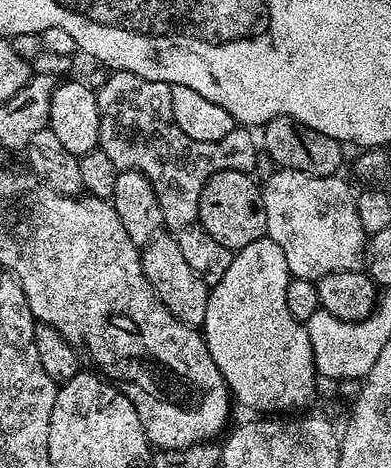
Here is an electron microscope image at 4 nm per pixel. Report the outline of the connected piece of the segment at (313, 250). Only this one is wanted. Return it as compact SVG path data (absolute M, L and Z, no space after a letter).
M286 168L274 171L268 179L270 180L264 181L261 189L265 207L265 230L267 236L283 250L290 277L316 282L327 274L352 272L362 267L367 233L359 222L354 189L349 189L347 181L341 180L340 175L312 176Z

